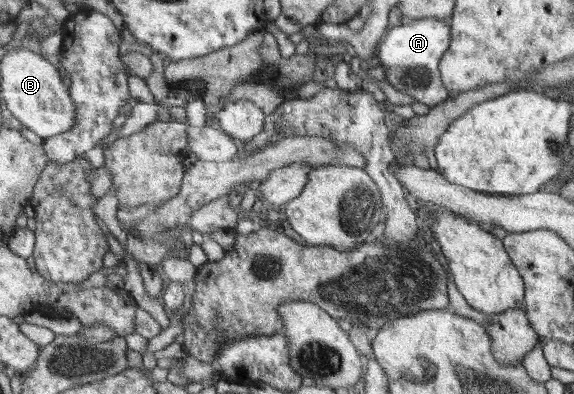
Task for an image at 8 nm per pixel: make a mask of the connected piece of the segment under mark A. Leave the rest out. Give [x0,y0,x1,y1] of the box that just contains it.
[375,18,452,107]

